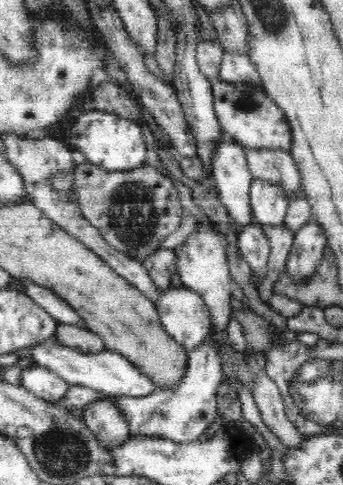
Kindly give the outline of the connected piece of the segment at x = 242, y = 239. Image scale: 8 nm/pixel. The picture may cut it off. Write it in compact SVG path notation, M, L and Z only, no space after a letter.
M256 223L249 224L239 234L238 247L241 258L251 266L252 274L263 279L268 272L271 245L262 231L262 226Z

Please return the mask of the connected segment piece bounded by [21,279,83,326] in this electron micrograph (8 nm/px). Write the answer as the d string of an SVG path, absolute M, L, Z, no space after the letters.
M22 279L26 294L59 323L83 326L78 313L63 298L49 288L38 286L31 279Z

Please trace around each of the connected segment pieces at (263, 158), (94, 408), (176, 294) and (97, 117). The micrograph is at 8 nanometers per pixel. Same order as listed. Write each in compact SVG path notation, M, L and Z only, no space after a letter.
M248 148L244 152L254 179L282 185L289 201L302 190L300 169L290 152L266 148Z
M100 398L84 406L83 420L104 447L120 447L130 436L130 427L114 399Z
M168 286L161 290L160 298L156 300L156 310L160 315L160 324L166 332L179 342L187 351L202 346L212 336L212 313L204 303L199 292L186 286Z
M102 111L82 112L66 130L67 144L75 150L84 152L85 157L93 165L98 165L109 171L132 170L146 161L148 150L138 123L124 120L114 114Z

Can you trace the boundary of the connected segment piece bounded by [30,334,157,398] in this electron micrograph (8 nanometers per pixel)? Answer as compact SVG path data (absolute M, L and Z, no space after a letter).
M54 334L50 338L45 339L44 342L32 346L30 357L35 361L34 364L58 374L61 379L64 379L70 385L80 385L99 390L114 397L140 398L157 391L156 385L153 384L152 380L142 375L140 369L136 368L136 365L132 365L132 362L125 359L120 353L106 348L100 352L81 353L73 348L64 346Z

